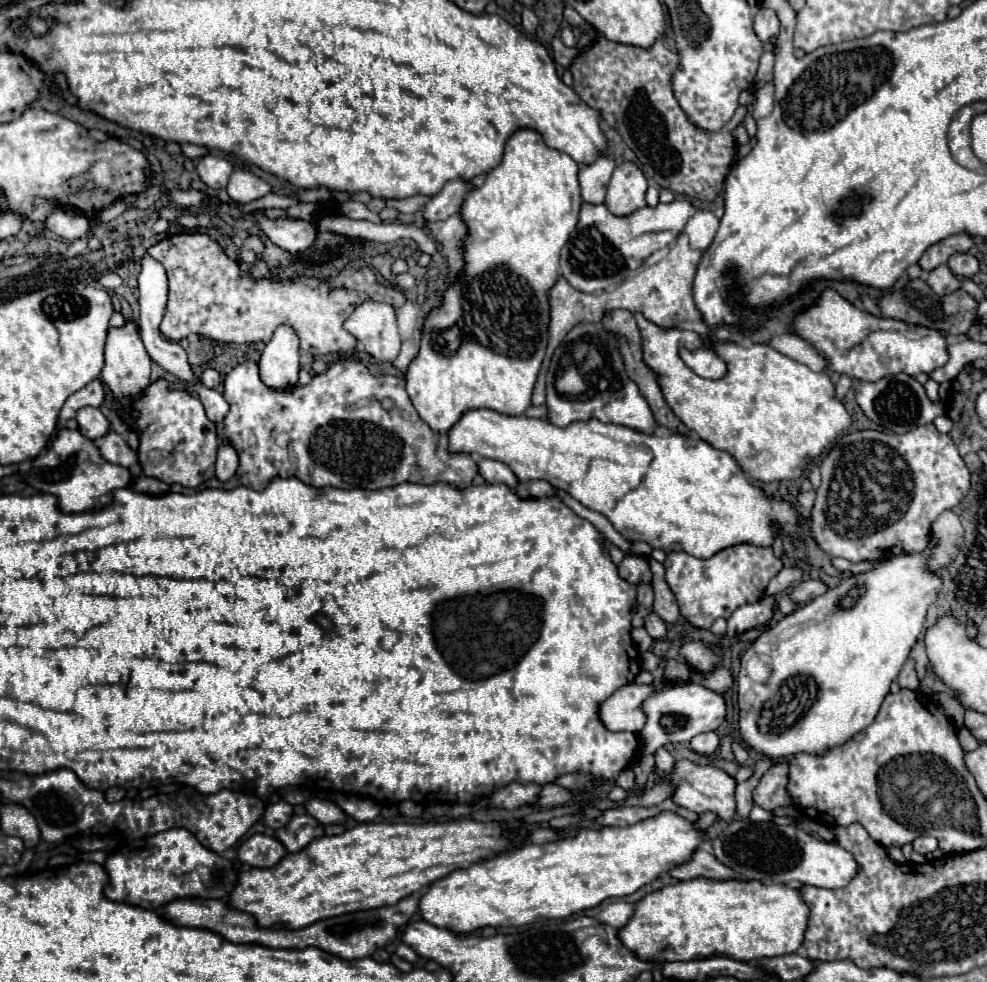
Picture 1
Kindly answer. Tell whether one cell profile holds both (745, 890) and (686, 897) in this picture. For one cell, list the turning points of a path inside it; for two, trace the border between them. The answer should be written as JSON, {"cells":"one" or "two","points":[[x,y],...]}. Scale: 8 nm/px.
{"cells":"one","points":[[701,897]]}

